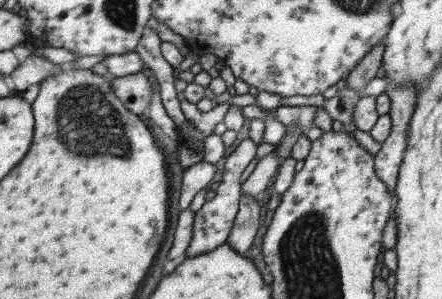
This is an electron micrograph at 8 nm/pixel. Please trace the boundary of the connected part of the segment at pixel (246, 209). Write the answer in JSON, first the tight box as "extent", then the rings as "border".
{"extent":[226,193,261,255],"border":[[[240,193],[241,199],[238,206],[233,228],[229,233],[226,243],[233,250],[243,255],[255,240],[255,234],[259,232],[261,222],[259,221],[261,205],[257,203],[255,197]]]}

